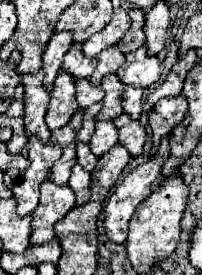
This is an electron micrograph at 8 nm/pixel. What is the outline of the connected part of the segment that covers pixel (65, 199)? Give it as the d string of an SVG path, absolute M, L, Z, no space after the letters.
M46 180L40 188L40 204L32 212L30 246L50 242L54 238L54 224L74 208L76 196L68 186L58 186Z

